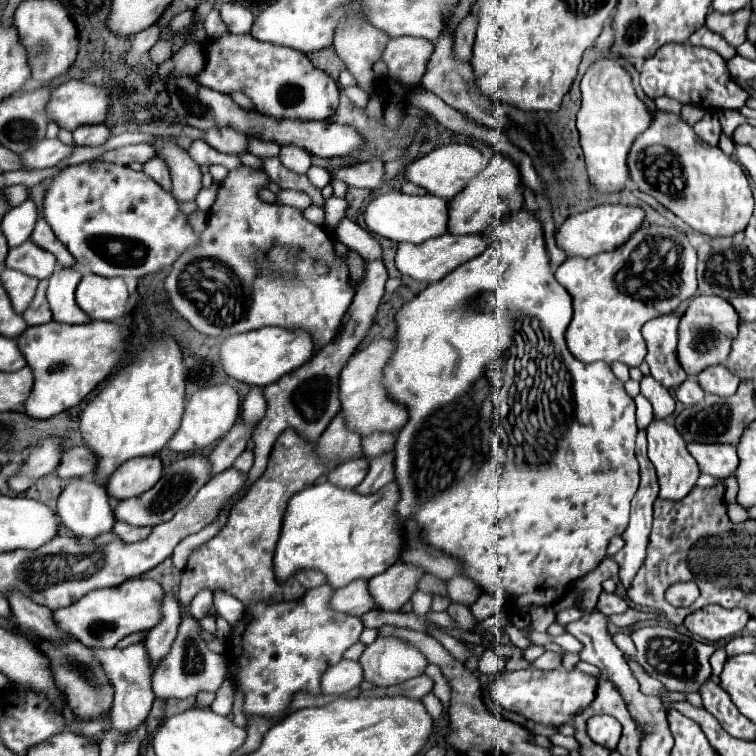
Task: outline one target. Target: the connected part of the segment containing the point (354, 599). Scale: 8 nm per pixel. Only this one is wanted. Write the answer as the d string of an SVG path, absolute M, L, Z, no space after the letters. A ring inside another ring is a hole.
M355 580L353 584L347 584L345 588L339 588L331 596L331 608L335 612L351 614L351 616L361 616L369 610L373 610L371 604L371 594L367 590L365 580Z

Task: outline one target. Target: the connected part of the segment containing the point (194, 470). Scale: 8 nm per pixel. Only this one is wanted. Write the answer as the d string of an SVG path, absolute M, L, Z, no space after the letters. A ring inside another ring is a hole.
M189 456L189 458L181 458L177 462L173 462L161 476L161 480L147 492L135 496L135 498L127 498L121 500L117 504L117 508L113 510L115 520L131 524L131 526L157 526L163 524L167 520L171 520L181 508L185 508L193 496L199 492L199 488L209 480L209 472L211 466L207 464L205 456Z

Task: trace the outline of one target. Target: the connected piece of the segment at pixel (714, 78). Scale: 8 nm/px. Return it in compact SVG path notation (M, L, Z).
M665 44L655 56L647 58L641 66L641 88L649 98L669 96L681 104L701 104L707 110L737 110L747 100L747 92L731 80L725 60L709 48L691 44Z

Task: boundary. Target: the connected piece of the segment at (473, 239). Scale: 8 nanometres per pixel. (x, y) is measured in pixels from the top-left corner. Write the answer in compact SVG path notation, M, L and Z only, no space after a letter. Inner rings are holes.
M443 234L439 238L431 238L423 244L409 244L403 242L397 248L395 264L401 274L407 274L415 280L423 282L439 282L443 276L447 276L451 270L461 266L463 262L479 256L487 248L487 238L481 234L469 234L469 236L455 236L455 234Z

